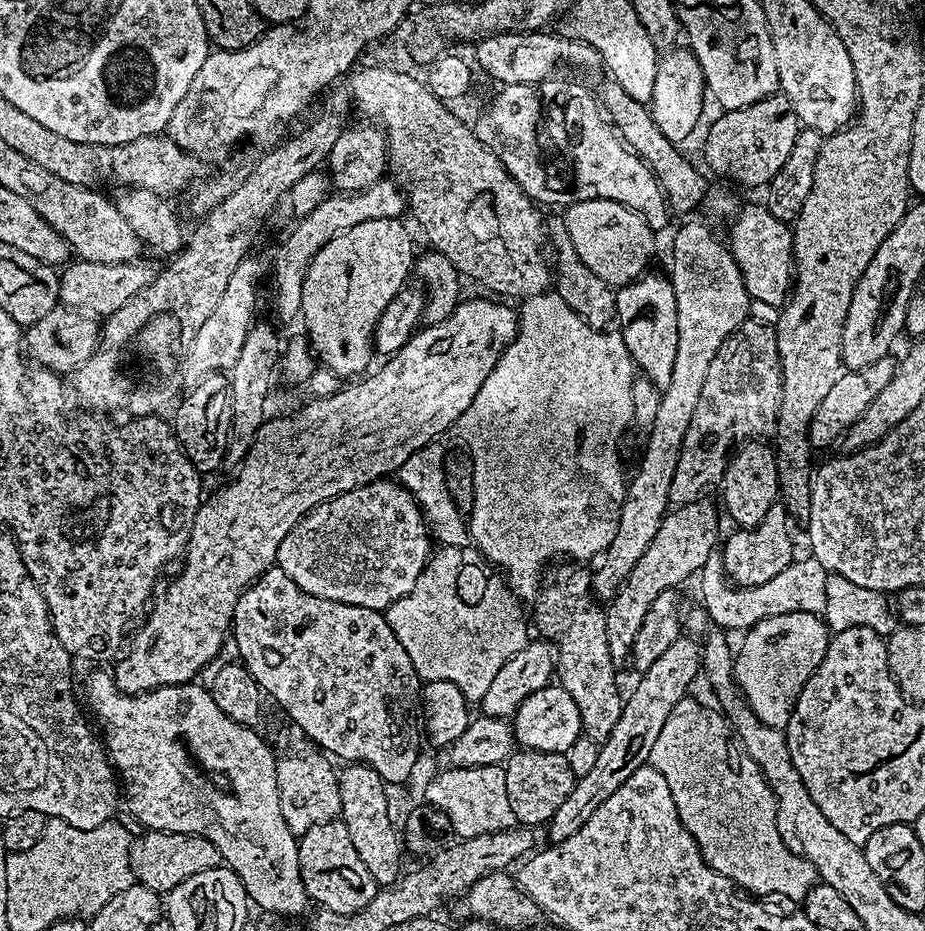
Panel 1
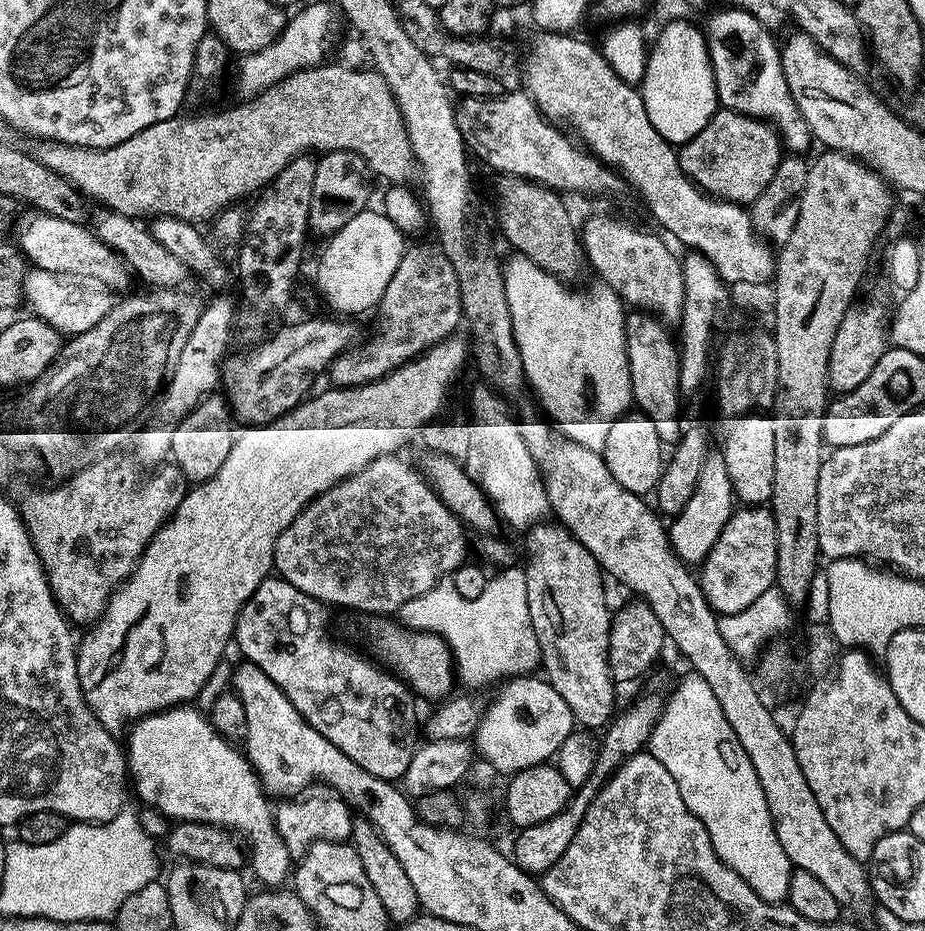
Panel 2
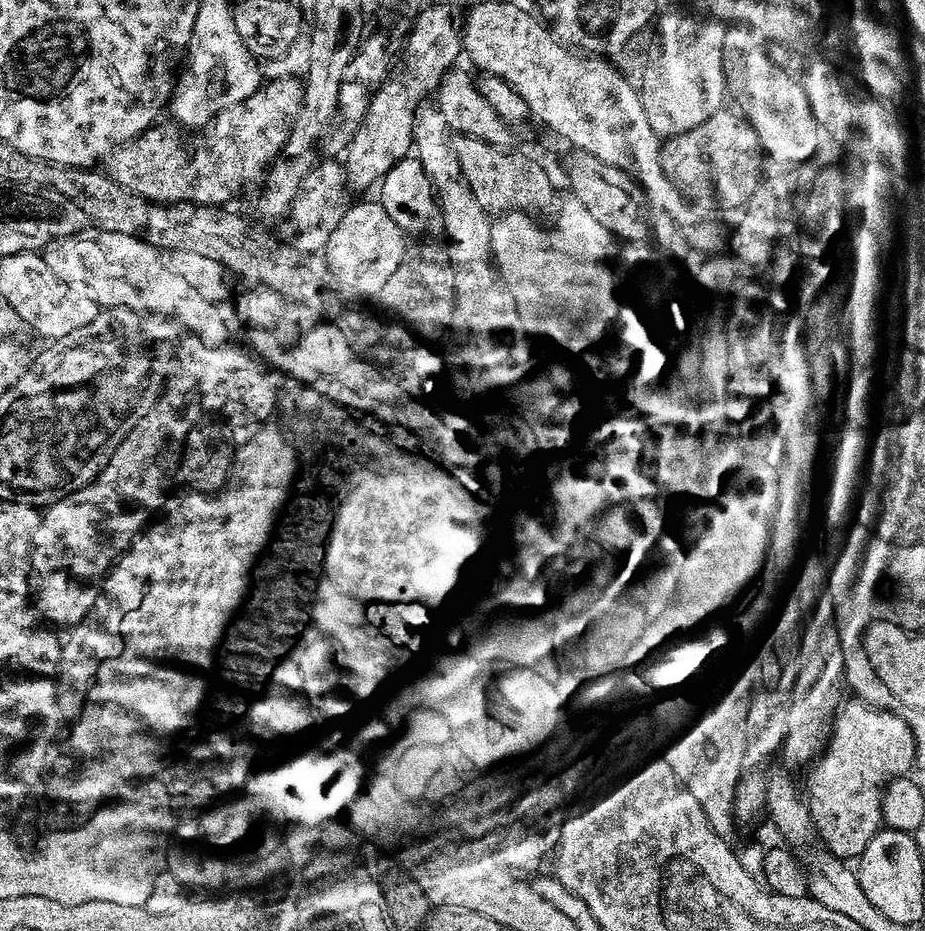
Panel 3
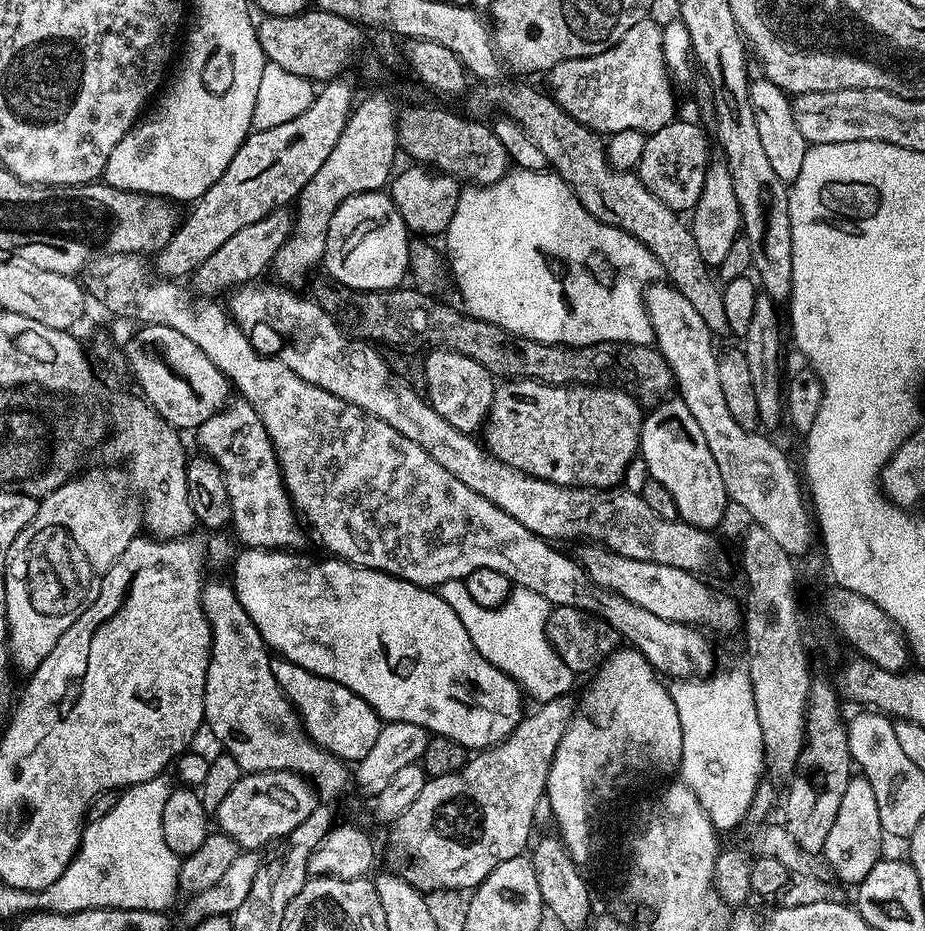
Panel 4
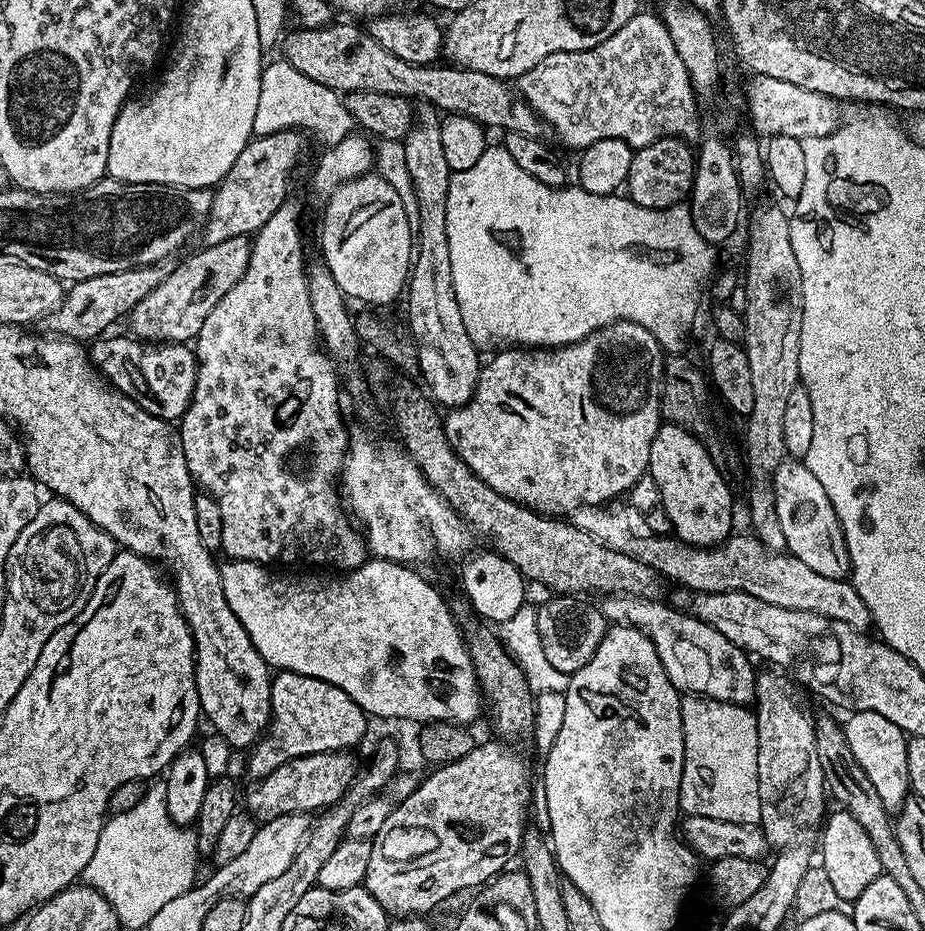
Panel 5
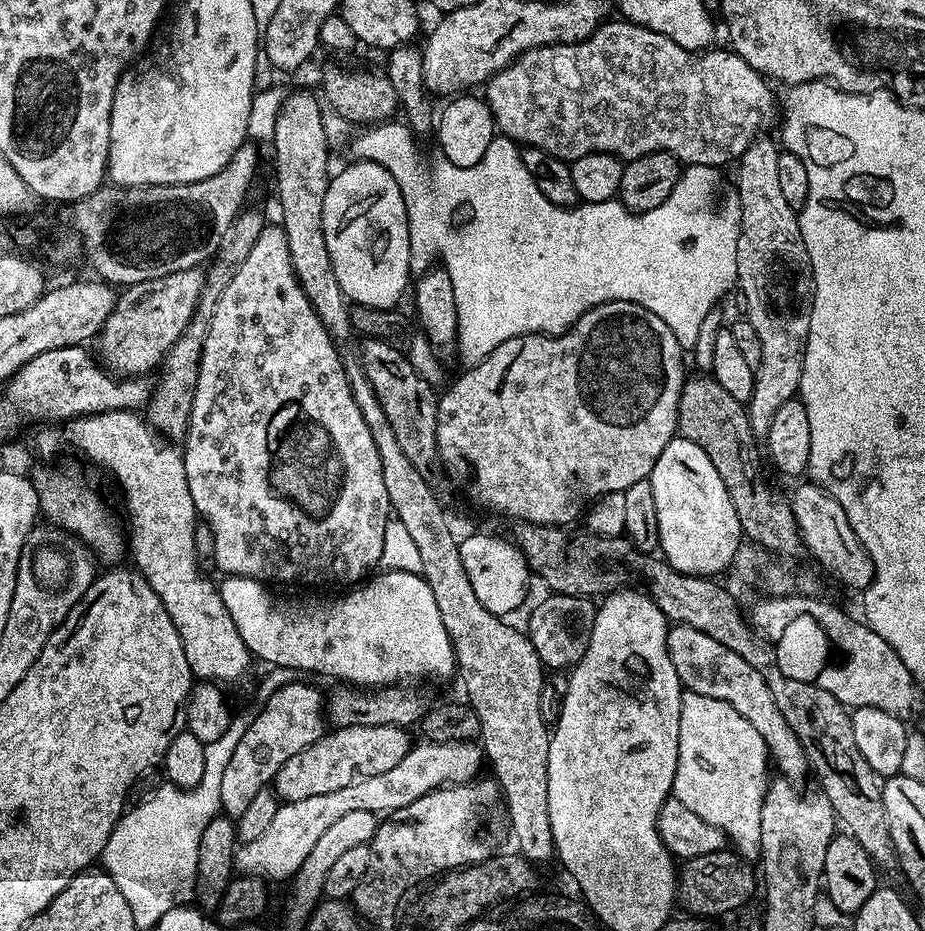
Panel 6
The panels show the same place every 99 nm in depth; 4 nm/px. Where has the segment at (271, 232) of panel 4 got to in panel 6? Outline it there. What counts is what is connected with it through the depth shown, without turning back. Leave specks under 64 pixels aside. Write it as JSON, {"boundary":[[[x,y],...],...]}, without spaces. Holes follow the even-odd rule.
{"boundary":[[[203,267],[178,270],[162,278],[129,284],[117,295],[116,305],[106,318],[94,348],[98,359],[117,378],[140,378],[157,367],[164,355],[178,342],[196,313],[204,285]]]}

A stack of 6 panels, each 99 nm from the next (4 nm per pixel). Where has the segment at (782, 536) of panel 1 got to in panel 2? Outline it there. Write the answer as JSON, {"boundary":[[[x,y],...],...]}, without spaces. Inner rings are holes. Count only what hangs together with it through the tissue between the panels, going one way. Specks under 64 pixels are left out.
{"boundary":[[[740,506],[722,527],[718,540],[698,568],[700,589],[720,616],[746,610],[776,583],[776,520],[764,506]]]}

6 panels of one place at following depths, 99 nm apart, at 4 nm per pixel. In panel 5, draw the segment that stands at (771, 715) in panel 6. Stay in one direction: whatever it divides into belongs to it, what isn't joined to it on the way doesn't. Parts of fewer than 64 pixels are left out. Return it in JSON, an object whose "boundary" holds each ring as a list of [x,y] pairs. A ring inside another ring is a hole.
{"boundary":[[[608,594],[601,600],[604,601],[599,601],[598,607],[605,620],[612,624],[632,624],[645,632],[650,642],[654,642],[654,650],[658,650],[658,658],[662,658],[666,678],[670,678],[677,692],[741,706],[755,701],[758,672],[752,669],[749,653],[734,646],[730,638],[722,638],[714,626],[706,626],[706,622],[691,614],[683,616],[679,607],[663,604],[660,598],[651,600],[641,596]]]}

